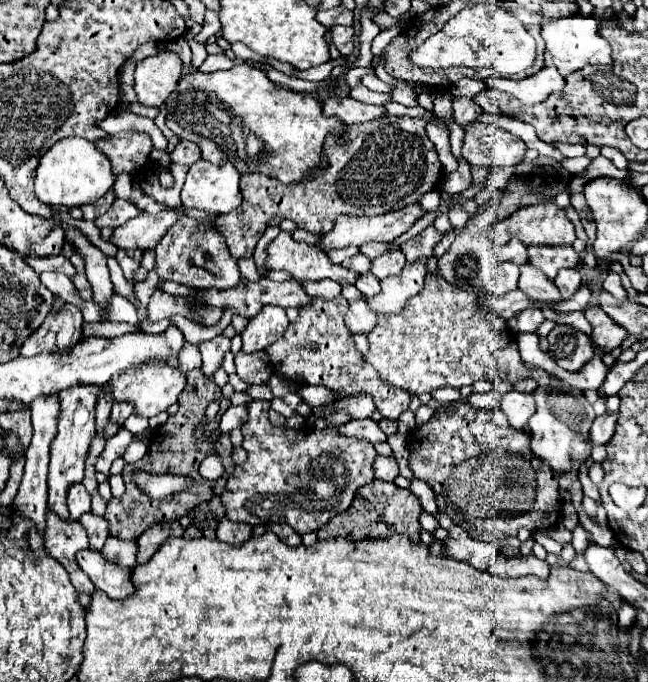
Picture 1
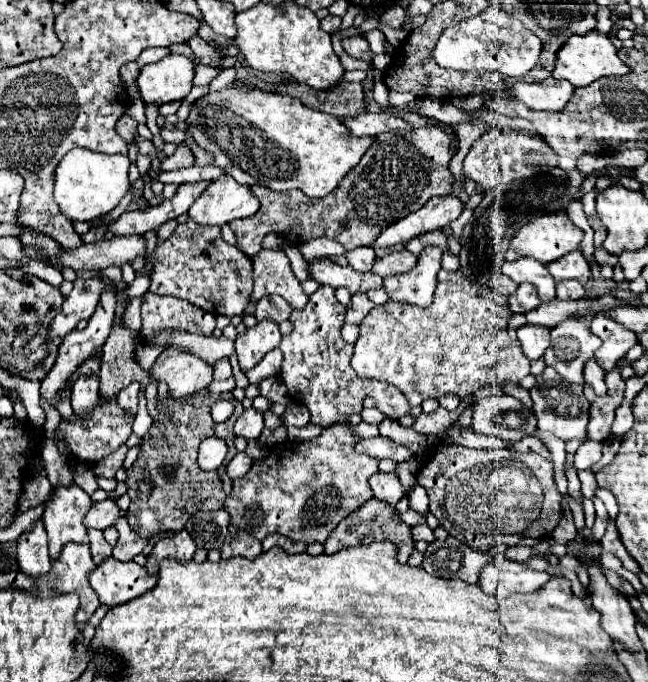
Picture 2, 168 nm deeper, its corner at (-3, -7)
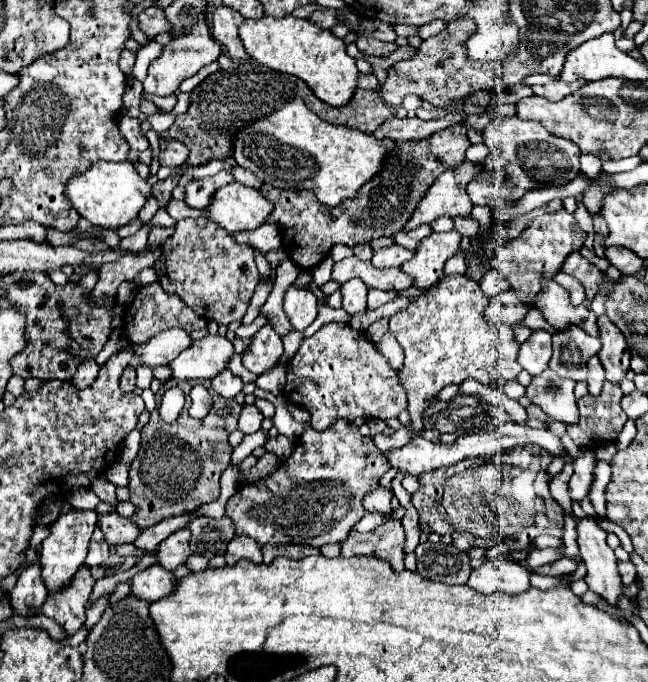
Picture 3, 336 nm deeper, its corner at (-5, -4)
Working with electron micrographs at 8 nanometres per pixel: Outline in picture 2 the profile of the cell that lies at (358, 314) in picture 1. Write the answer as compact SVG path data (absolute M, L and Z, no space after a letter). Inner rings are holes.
M352 294L352 300L346 306L346 322L358 326L366 318L366 314L370 312L372 306L374 304L370 304L370 300L364 294Z

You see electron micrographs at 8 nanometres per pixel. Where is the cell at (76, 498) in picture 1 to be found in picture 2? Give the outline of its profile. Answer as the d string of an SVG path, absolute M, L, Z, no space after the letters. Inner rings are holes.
M104 500L104 502L92 504L92 508L86 516L86 526L96 528L96 530L106 530L106 528L116 524L120 514L122 512L120 512L120 508L116 506L114 500Z

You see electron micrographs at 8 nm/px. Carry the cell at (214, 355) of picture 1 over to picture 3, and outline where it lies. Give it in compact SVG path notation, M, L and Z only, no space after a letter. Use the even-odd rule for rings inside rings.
M224 369L222 373L218 373L214 379L212 379L212 389L222 395L222 397L236 397L240 391L242 391L244 383L240 377L232 375L228 369Z

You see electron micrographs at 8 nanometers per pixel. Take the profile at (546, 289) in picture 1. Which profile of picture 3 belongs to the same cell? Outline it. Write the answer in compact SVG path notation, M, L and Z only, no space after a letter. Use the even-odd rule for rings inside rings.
M514 289L494 297L486 309L486 317L492 321L492 323L504 323L504 325L514 325L514 323L520 323L524 321L528 309L532 305L530 303L524 303L518 299L518 293Z

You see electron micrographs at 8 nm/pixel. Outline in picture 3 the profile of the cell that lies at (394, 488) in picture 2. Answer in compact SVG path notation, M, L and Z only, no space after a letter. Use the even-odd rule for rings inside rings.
M378 485L376 489L372 489L372 493L368 493L368 497L364 497L364 509L366 511L380 511L380 513L390 513L392 501L392 491Z

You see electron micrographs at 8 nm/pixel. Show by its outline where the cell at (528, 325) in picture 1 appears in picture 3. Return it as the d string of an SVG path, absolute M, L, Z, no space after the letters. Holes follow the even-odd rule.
M536 329L522 343L518 361L530 375L540 375L548 367L550 357L552 357L552 333Z

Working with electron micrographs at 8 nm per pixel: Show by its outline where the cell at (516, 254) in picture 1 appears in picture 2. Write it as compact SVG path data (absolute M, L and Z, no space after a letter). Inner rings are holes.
M520 258L516 262L504 262L502 272L514 282L530 282L536 286L542 304L548 304L556 298L556 282L546 270L544 264L538 264L534 258Z

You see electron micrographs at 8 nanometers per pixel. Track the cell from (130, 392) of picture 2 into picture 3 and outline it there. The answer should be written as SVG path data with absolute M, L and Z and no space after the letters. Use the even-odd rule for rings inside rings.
M128 367L120 379L120 389L124 393L132 393L136 389L136 371L132 367Z

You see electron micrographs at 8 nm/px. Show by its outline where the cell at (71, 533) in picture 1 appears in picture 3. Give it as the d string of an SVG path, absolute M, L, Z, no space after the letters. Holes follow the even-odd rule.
M82 565L76 571L76 577L60 589L60 593L50 593L44 605L40 605L38 613L54 619L60 623L68 635L74 635L82 625L86 617L86 601L92 593L94 577L90 573L88 565Z

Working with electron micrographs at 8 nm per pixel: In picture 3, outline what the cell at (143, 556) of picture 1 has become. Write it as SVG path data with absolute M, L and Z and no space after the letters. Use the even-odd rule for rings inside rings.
M178 529L170 537L166 537L158 545L158 551L156 551L160 567L174 571L176 567L184 565L186 559L190 557L190 553L192 553L190 547L188 547L188 541L190 541L190 529Z

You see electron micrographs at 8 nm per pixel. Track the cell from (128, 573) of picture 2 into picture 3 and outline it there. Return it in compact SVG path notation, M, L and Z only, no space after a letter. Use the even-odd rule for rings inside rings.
M150 565L130 579L130 593L144 601L156 601L172 593L174 585L176 577L170 571L164 571L160 565Z

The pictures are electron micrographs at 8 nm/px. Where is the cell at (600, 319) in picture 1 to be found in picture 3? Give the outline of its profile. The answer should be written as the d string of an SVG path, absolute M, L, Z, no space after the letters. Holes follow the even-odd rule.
M608 315L598 317L600 341L602 349L598 353L602 367L606 371L606 379L612 383L620 383L626 371L630 369L630 349L622 331L608 319Z

